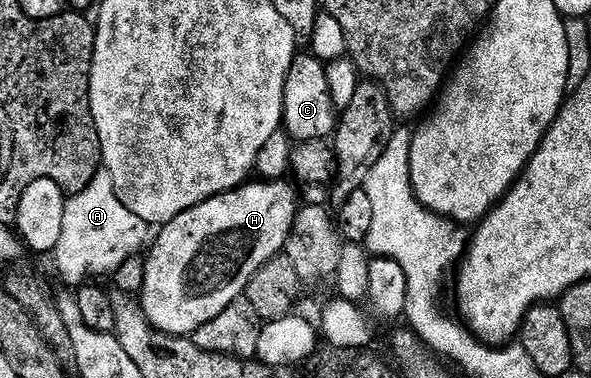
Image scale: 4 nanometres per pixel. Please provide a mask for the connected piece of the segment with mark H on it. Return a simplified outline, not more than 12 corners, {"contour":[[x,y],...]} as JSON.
{"contour":[[247,181],[176,217],[140,306],[190,337],[285,252],[300,195]]}

